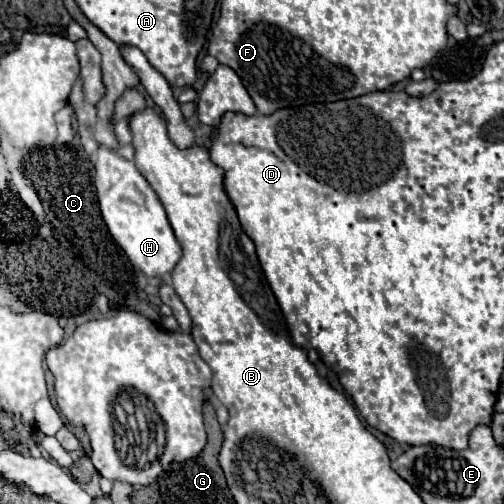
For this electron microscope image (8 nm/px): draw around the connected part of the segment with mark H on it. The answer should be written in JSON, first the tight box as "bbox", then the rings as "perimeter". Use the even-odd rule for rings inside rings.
{"bbox":[95,146,181,276],"perimeter":[[[99,146],[95,160],[95,188],[99,198],[101,216],[113,236],[113,240],[123,248],[129,262],[147,276],[169,274],[181,258],[181,246],[169,226],[167,214],[133,162],[127,162],[119,154],[105,146]]]}

